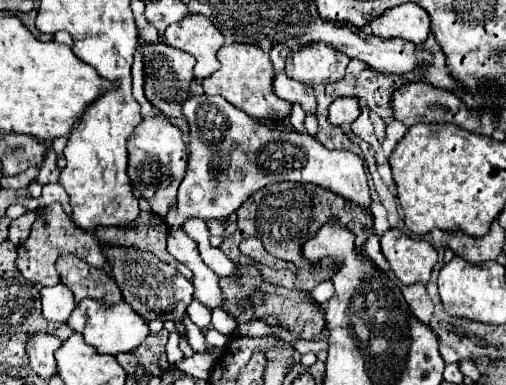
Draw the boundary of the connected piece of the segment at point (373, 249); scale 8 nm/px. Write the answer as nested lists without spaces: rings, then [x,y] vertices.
[[[373,234],[373,236],[369,236],[369,240],[367,240],[367,256],[381,268],[381,270],[389,270],[389,264],[387,264],[387,260],[385,260],[385,256],[381,254],[381,248],[379,248],[379,236],[377,234]]]

